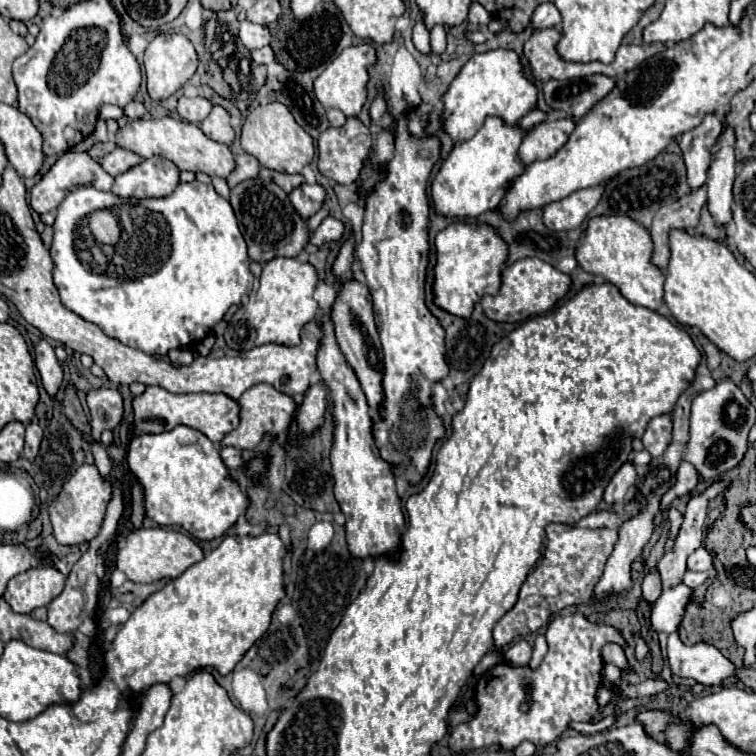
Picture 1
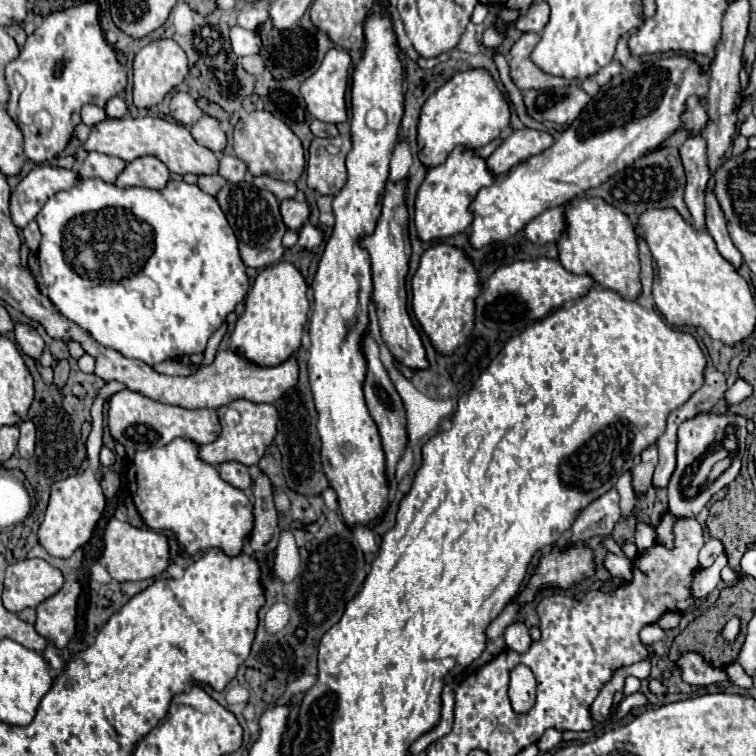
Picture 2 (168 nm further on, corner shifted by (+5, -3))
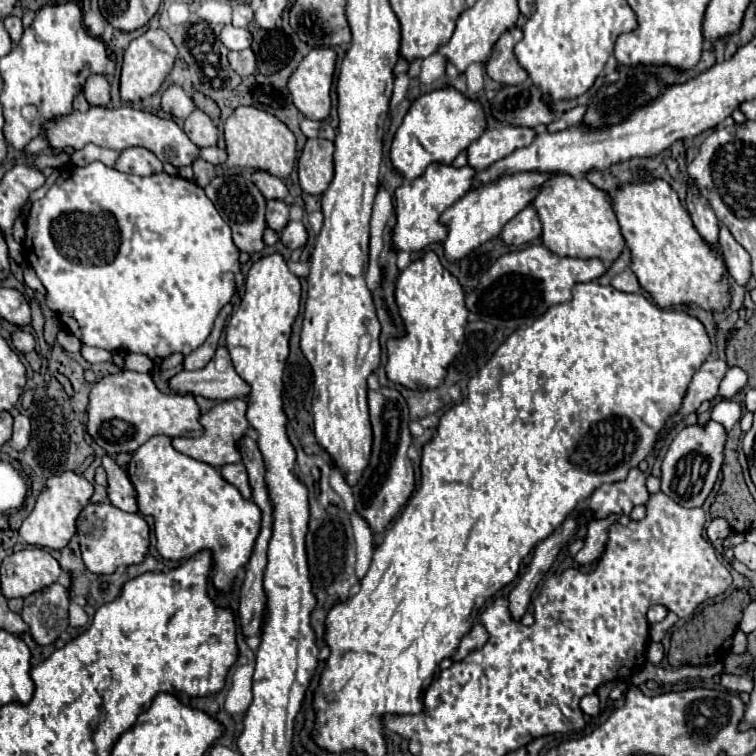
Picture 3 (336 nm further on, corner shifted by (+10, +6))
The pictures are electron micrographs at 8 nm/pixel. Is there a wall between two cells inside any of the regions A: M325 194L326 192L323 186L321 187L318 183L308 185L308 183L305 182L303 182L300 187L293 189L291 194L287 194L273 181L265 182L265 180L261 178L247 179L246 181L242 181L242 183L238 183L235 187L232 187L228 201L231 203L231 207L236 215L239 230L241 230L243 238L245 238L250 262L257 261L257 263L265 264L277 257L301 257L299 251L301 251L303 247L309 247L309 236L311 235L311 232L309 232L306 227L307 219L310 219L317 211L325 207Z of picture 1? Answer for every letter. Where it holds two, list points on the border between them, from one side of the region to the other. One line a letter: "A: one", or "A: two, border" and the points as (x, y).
A: two, border (289, 194), (288, 199), (292, 207), (306, 221)

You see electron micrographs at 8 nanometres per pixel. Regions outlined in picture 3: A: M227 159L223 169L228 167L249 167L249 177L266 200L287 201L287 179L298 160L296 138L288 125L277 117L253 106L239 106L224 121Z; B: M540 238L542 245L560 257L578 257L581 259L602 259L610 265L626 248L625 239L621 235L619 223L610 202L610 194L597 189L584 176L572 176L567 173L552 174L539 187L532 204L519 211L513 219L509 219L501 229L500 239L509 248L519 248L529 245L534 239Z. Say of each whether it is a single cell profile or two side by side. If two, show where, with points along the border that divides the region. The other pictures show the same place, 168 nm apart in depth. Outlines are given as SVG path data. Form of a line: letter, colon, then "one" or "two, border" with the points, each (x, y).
A: two, border (250, 171), (252, 169), (267, 170), (286, 181)
B: two, border (532, 203), (532, 207), (540, 220), (540, 237)

